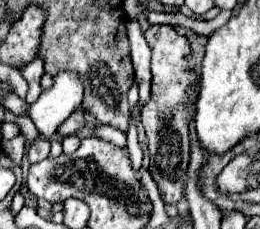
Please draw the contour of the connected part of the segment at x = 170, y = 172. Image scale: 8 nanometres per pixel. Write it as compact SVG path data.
M152 25L146 31L146 41L152 51L150 71L152 71L152 89L150 99L142 107L142 125L148 137L150 149L150 173L158 183L164 203L178 205L184 191L184 175L190 163L190 131L188 131L188 99L186 95L192 93L192 49L186 37L174 33L170 25Z

